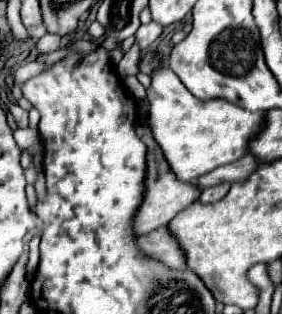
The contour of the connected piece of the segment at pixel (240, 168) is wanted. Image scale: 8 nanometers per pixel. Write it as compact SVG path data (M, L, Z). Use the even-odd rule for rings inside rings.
M243 156L241 160L237 162L231 162L231 164L225 164L225 166L219 166L203 176L199 176L195 180L195 184L199 188L209 188L209 186L215 186L215 184L221 184L221 182L241 182L245 180L251 172L255 172L259 164L255 164L255 160L251 160L249 156Z

